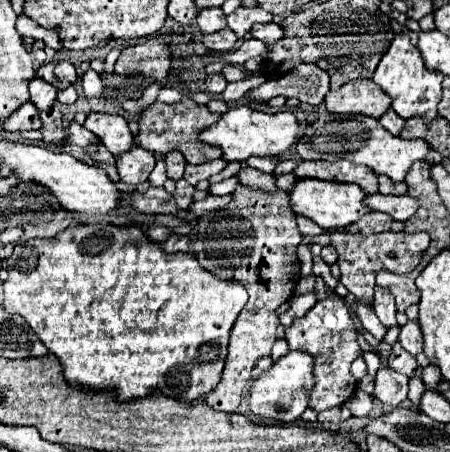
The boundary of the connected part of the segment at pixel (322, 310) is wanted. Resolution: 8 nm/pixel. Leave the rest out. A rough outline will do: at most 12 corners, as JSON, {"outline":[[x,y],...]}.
{"outline":[[328,295],[286,329],[316,359],[312,409],[354,393],[362,355],[342,297]]}

